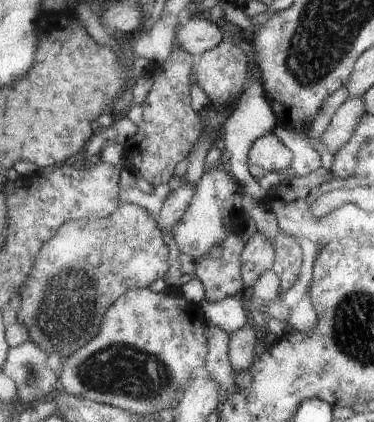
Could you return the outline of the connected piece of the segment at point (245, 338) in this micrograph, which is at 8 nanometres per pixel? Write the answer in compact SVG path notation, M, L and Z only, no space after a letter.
M246 324L230 335L229 358L236 371L253 368L256 354L259 354L260 350L259 335L251 325Z

